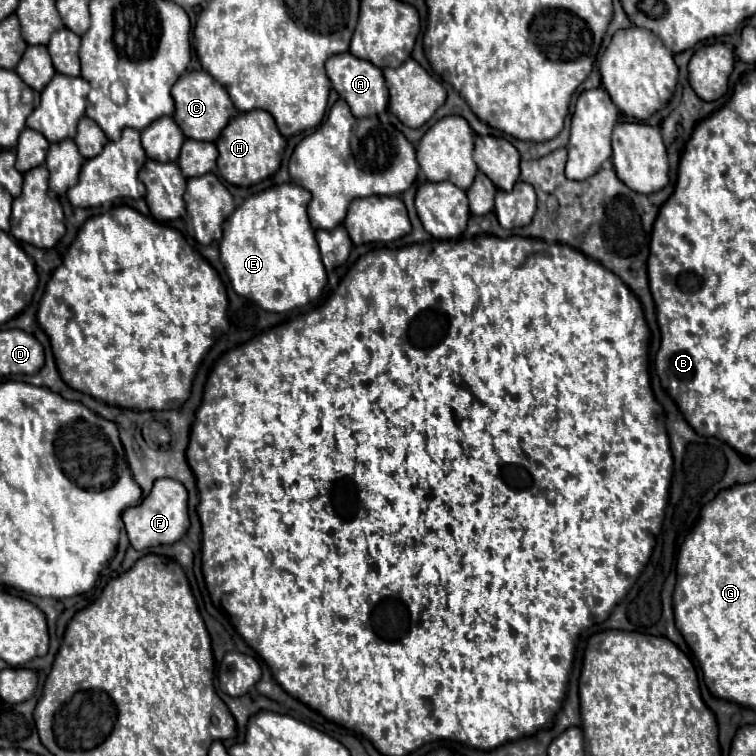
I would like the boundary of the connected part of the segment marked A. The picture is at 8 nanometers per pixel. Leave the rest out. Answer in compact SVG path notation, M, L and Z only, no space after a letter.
M339 53L339 55L329 57L325 67L327 67L327 77L329 77L333 89L339 93L341 99L347 101L353 115L357 115L357 117L373 117L373 115L379 115L379 113L383 113L387 109L389 89L385 85L381 69L377 69L373 63L357 59L351 53Z

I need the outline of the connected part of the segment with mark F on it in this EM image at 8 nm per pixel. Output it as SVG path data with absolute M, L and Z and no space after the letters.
M157 479L151 493L143 499L139 507L129 507L123 513L125 531L133 549L149 549L157 545L173 545L177 543L189 529L189 513L187 513L187 489L175 479Z

